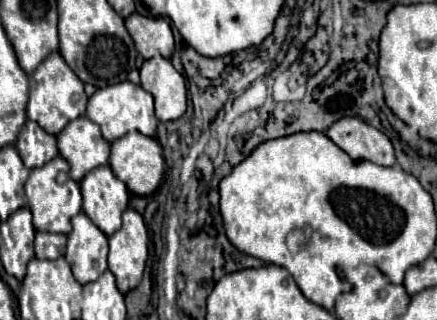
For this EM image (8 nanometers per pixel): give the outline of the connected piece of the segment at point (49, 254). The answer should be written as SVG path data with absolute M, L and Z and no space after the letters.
M36 233L36 257L58 259L66 251L66 235L62 233Z

